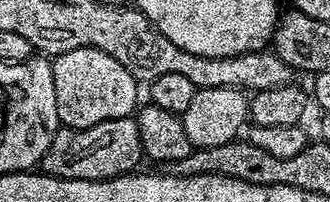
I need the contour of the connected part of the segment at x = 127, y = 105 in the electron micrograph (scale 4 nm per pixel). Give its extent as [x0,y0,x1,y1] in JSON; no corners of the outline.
[53,48,140,130]

